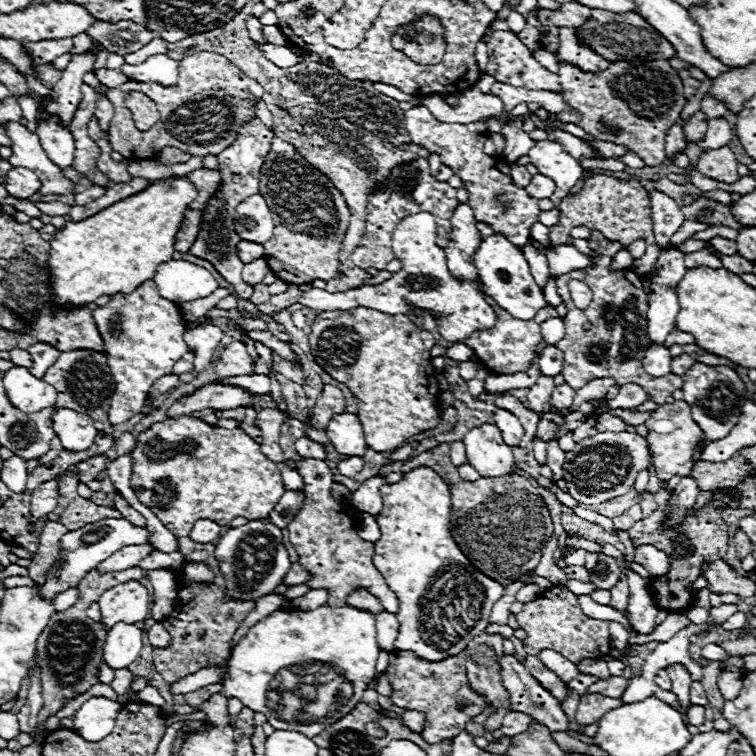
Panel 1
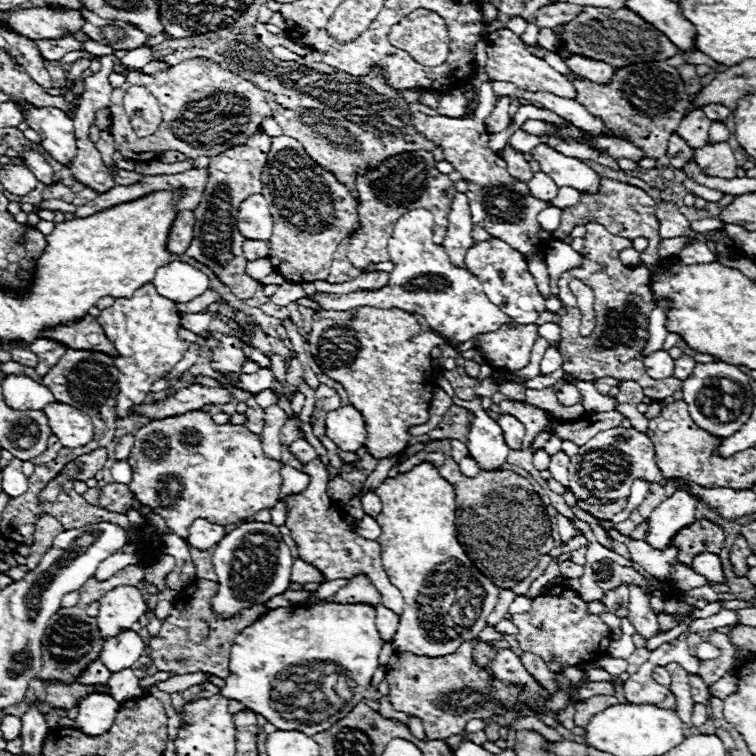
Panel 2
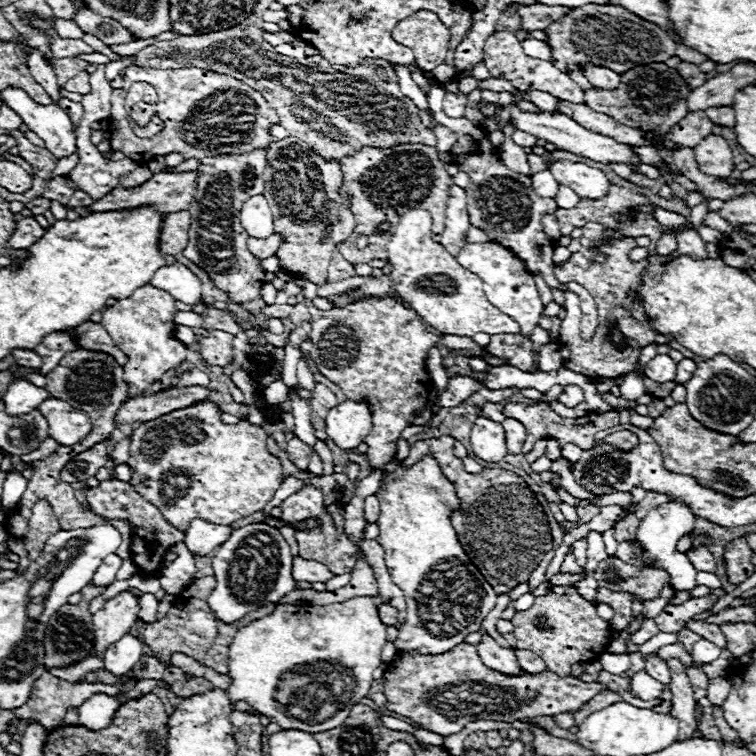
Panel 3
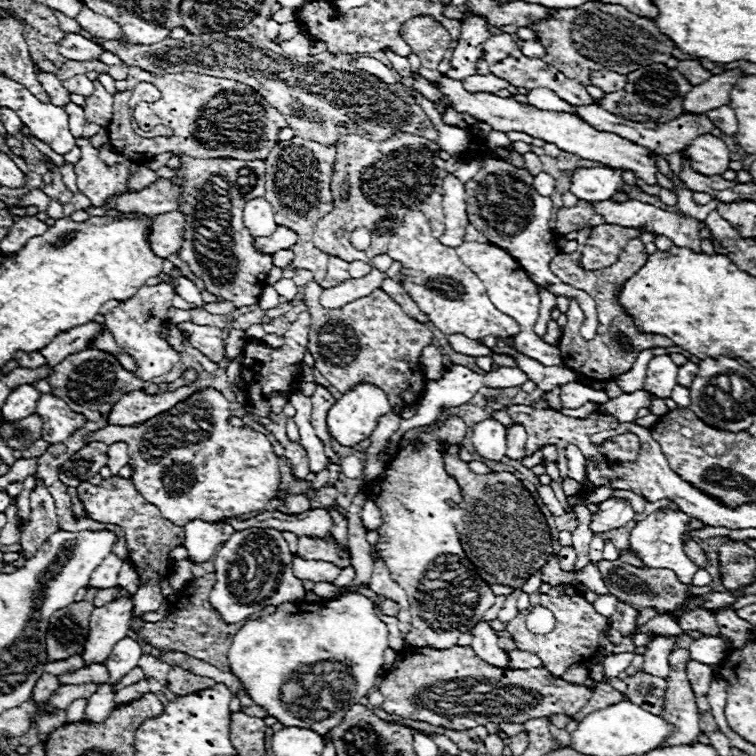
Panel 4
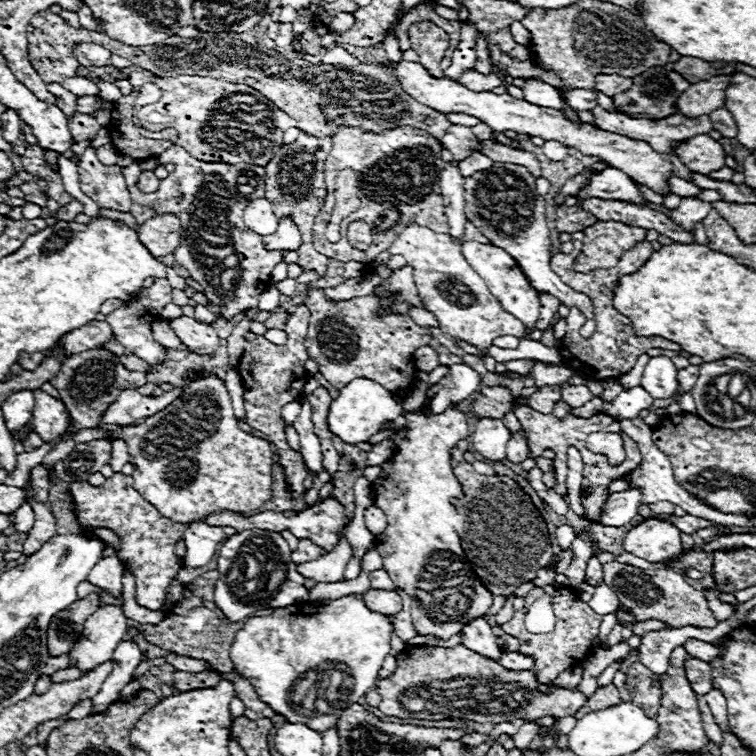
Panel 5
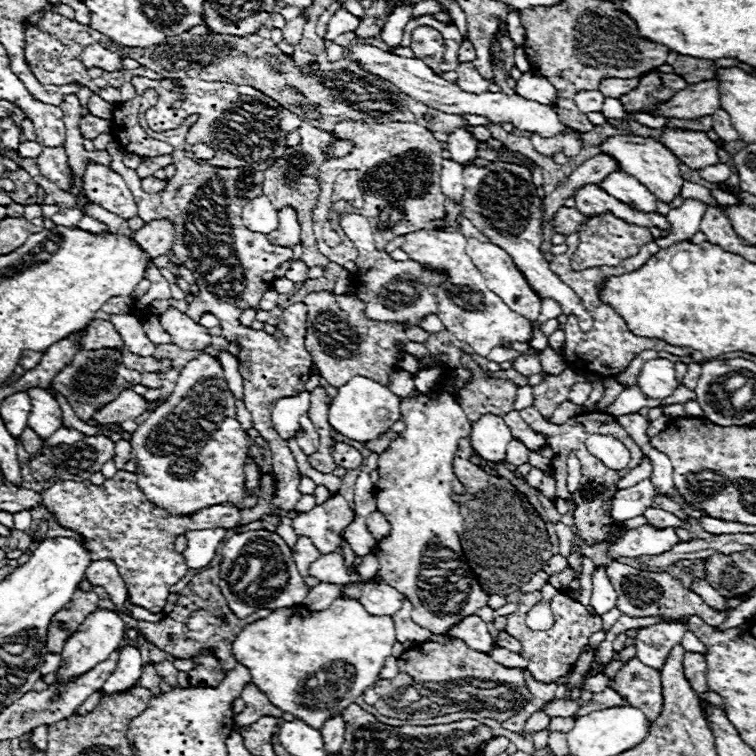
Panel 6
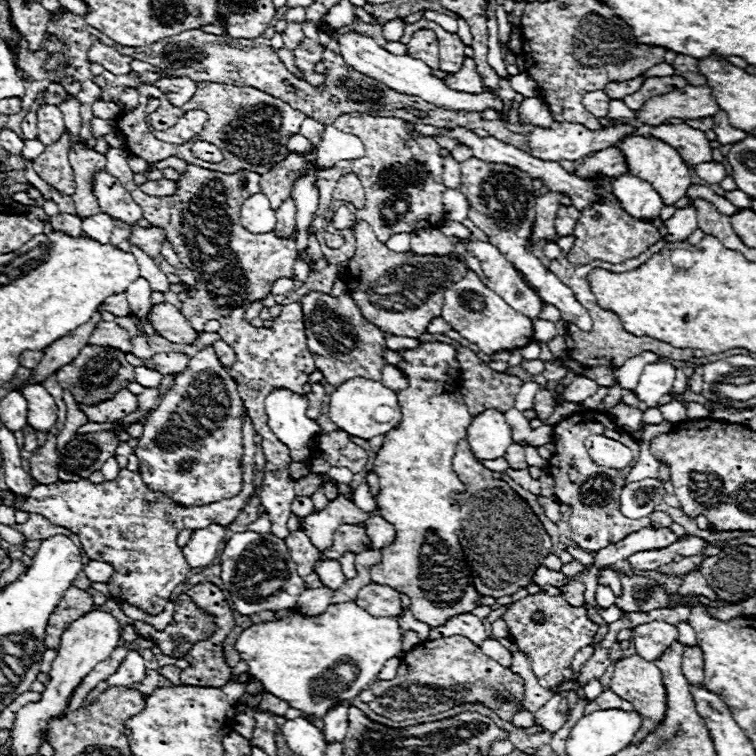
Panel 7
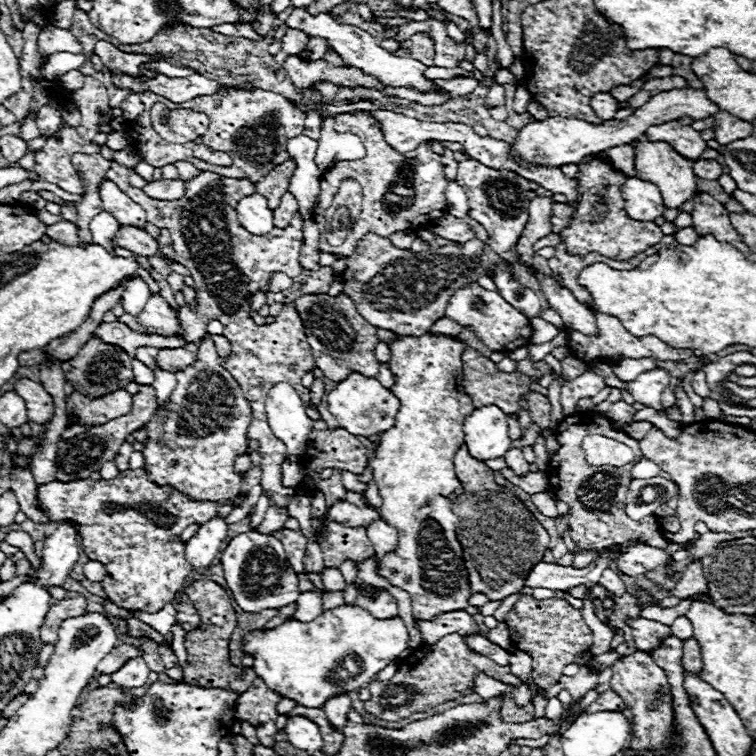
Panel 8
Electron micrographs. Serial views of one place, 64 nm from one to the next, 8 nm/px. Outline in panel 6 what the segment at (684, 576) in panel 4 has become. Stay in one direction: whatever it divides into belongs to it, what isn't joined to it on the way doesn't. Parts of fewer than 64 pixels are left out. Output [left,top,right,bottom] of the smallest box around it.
[608,524,678,558]

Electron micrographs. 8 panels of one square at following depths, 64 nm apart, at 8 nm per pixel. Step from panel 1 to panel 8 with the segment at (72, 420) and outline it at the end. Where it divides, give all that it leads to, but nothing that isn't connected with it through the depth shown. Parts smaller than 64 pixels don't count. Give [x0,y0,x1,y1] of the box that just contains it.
[14,378,54,424]

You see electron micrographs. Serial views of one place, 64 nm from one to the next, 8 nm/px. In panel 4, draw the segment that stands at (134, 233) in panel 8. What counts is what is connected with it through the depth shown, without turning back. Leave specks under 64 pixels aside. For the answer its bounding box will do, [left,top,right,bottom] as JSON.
[148,212,184,258]

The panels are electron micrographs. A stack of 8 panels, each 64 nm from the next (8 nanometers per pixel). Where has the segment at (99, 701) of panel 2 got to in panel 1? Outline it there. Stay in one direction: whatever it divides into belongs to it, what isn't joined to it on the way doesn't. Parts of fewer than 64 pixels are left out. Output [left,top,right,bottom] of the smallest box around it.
[72,698,122,742]

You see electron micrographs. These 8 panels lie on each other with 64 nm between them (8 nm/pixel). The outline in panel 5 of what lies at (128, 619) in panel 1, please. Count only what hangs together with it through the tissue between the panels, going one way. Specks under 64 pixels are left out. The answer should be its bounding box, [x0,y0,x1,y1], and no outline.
[68,606,128,672]

